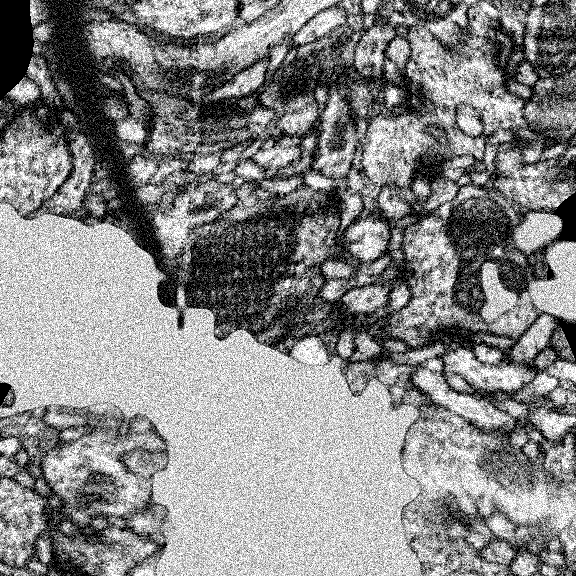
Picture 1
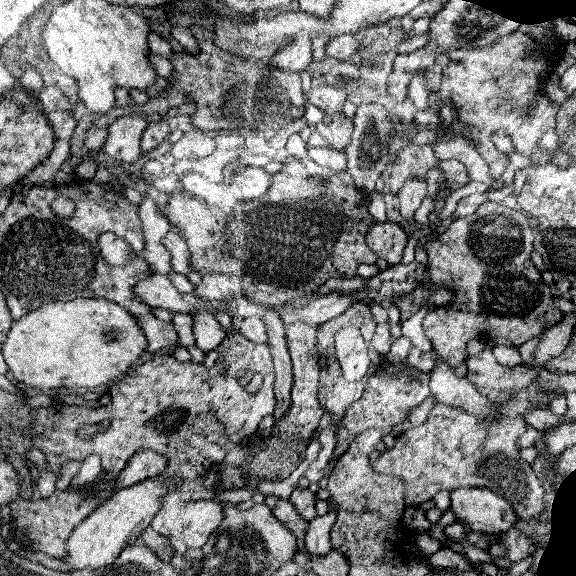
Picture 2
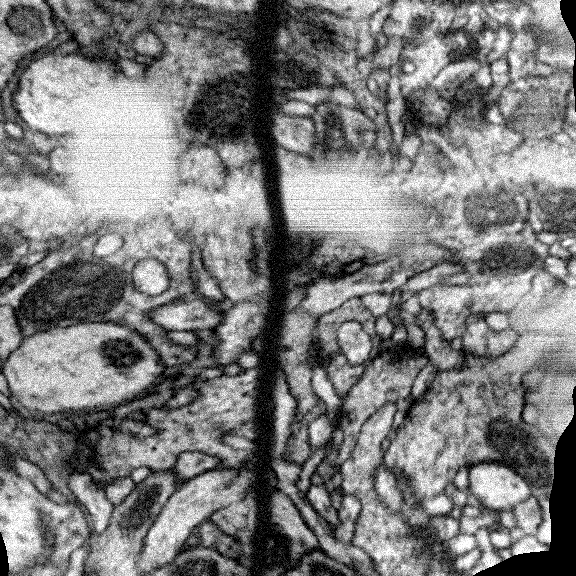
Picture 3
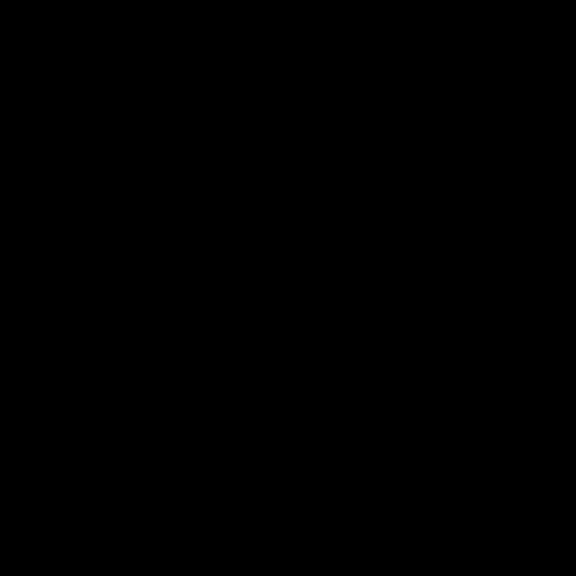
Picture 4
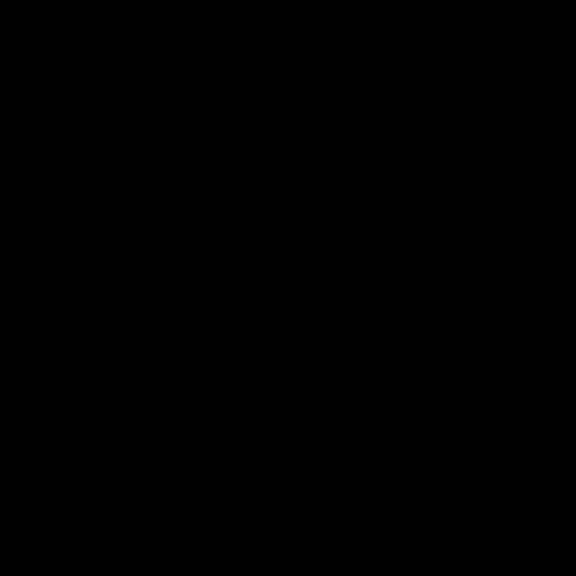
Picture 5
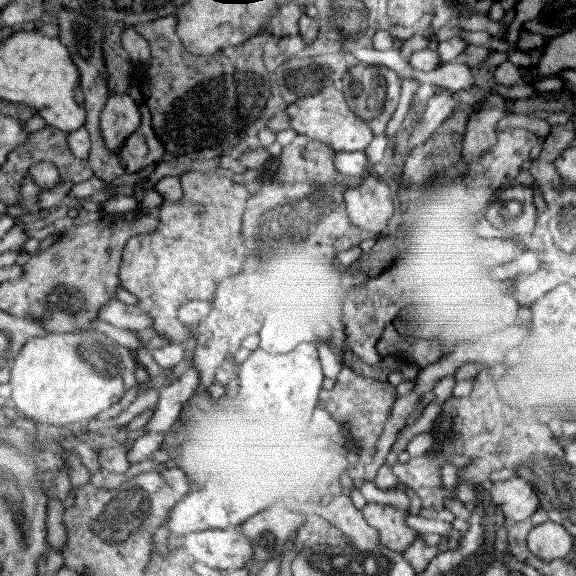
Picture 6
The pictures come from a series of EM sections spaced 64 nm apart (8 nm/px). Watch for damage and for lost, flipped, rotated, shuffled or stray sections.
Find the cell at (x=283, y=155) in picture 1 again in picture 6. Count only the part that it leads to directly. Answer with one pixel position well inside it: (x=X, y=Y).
(x=354, y=165)

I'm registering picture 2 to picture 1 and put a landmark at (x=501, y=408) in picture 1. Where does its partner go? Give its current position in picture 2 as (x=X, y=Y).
(x=509, y=411)

